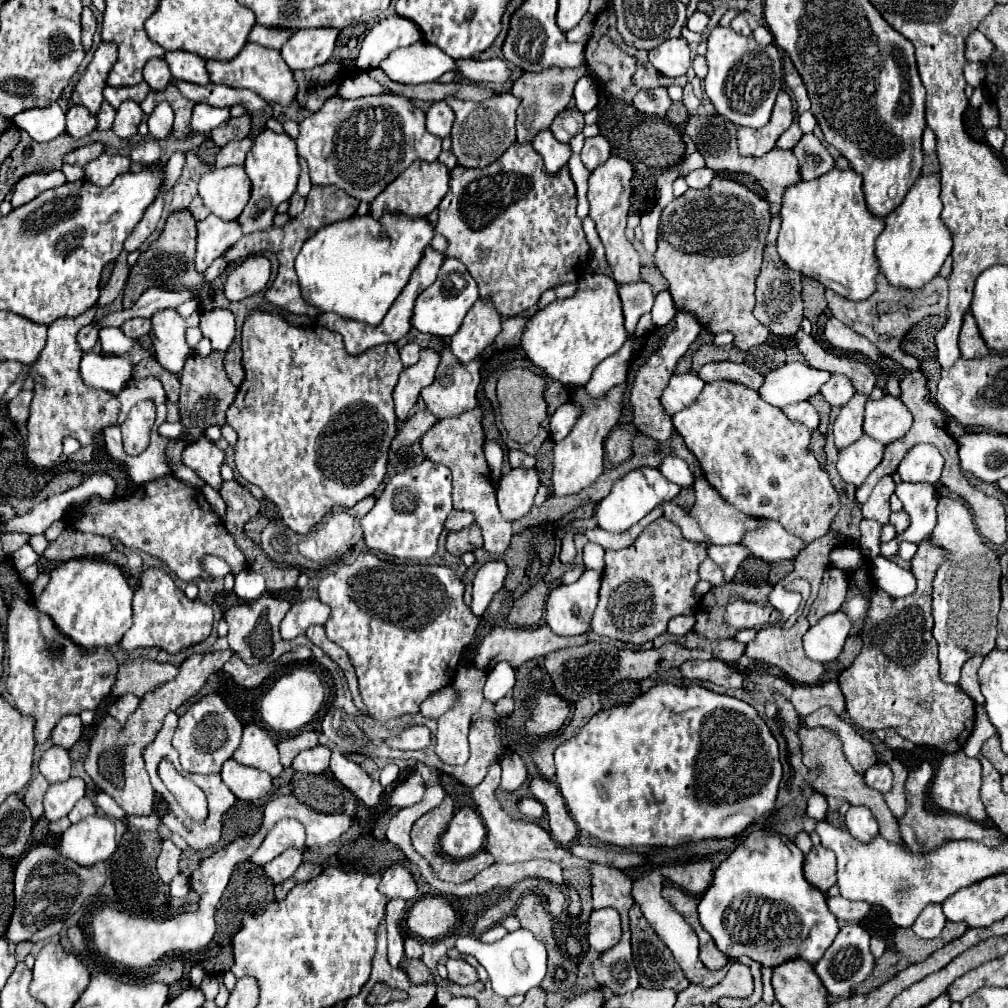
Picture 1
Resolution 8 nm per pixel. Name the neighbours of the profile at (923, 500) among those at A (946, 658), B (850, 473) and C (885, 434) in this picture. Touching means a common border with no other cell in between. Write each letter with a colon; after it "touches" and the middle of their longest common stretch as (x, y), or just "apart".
A: touches (936, 521)
B: apart
C: apart

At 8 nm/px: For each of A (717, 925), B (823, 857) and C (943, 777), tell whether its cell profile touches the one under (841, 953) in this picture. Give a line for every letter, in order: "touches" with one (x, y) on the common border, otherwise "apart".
A: touches (828, 947)
B: apart
C: apart

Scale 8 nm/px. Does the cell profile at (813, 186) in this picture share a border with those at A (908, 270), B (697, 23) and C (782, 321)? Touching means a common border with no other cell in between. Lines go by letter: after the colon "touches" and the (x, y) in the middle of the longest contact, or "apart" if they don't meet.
A: touches (874, 246)
B: apart
C: touches (786, 263)

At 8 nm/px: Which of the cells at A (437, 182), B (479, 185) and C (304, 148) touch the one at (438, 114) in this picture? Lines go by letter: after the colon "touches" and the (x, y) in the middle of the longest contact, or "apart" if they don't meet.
A: apart
B: apart
C: touches (429, 131)

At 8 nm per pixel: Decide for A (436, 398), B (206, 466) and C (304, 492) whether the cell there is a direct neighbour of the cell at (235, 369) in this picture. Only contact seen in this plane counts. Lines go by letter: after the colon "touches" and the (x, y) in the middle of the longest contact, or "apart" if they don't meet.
A: apart
B: apart
C: touches (280, 315)

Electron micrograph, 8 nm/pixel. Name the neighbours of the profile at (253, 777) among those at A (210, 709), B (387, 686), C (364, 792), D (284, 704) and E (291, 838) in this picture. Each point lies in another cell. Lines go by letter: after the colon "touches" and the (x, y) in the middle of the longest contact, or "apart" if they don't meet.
A: touches (224, 763)
B: apart
C: apart
D: apart
E: apart

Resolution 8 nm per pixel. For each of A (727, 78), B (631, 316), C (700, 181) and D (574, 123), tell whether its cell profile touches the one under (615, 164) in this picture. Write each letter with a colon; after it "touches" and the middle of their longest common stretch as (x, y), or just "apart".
A: apart
B: touches (629, 283)
C: apart
D: apart

